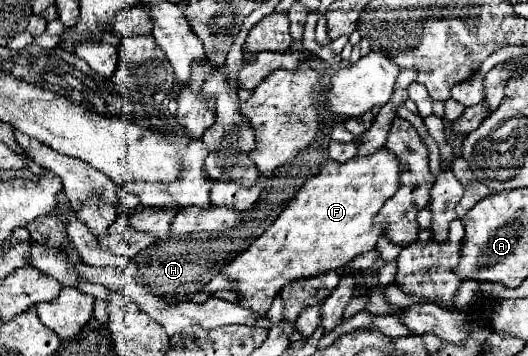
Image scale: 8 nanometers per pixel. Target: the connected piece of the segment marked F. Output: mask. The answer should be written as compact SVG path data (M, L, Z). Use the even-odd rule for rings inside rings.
M386 147L374 155L354 157L346 163L328 159L318 175L310 177L260 237L240 255L232 259L220 273L232 283L244 307L264 315L272 297L292 279L328 273L344 267L358 255L376 249L378 237L384 233L382 223L374 223L380 207L400 187L400 159Z

